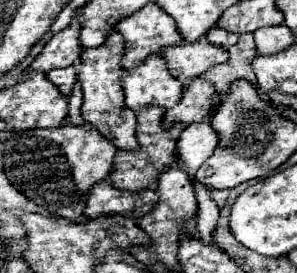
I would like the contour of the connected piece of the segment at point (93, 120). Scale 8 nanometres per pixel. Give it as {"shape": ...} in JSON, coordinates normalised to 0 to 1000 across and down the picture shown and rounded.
{"shape":[[[397,117],[364,132],[364,154],[330,176],[296,176],[269,205],[269,271],[263,293],[283,330],[276,432],[316,476],[330,476],[364,520],[377,520],[397,549],[458,549],[458,410],[444,410],[418,374],[411,330],[411,220],[418,205],[418,139]]]}

